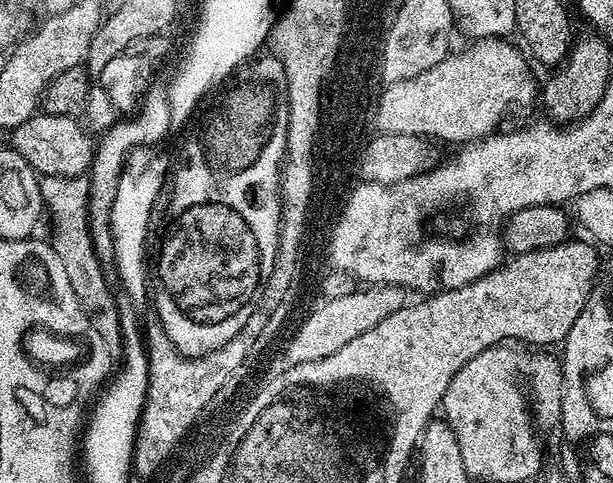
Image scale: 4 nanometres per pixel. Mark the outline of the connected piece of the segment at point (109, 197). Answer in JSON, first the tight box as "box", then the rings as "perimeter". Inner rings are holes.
{"box":[88,87,169,262],"perimeter":[[[164,87],[153,88],[145,96],[145,105],[141,112],[133,117],[122,118],[113,124],[96,141],[93,153],[93,164],[88,170],[90,182],[89,194],[89,228],[96,245],[98,258],[102,262],[109,262],[113,259],[113,234],[109,226],[109,214],[111,206],[115,202],[115,190],[119,186],[121,171],[125,160],[134,148],[143,148],[156,145],[156,140],[166,139],[169,123],[165,120],[165,112],[169,109],[169,98]]]}

